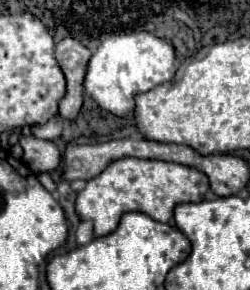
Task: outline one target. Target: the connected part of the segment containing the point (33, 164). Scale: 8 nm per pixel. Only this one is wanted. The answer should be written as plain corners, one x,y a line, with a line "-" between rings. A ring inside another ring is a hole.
21,135
19,145
23,147
23,161
33,173
41,173
41,171
53,173
61,163
59,149
53,141
43,141
33,135
27,137

